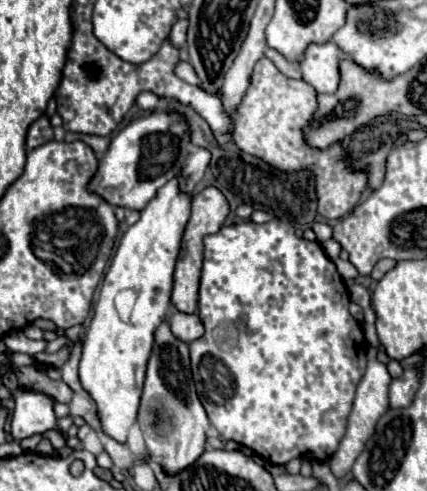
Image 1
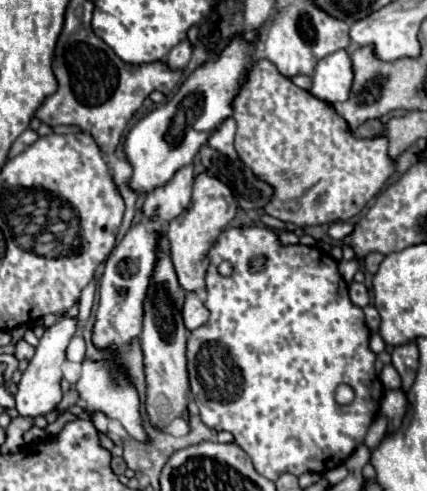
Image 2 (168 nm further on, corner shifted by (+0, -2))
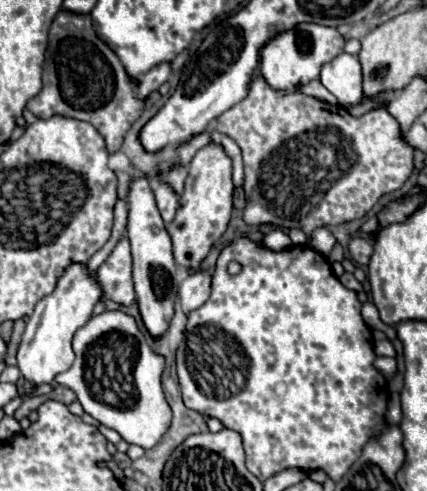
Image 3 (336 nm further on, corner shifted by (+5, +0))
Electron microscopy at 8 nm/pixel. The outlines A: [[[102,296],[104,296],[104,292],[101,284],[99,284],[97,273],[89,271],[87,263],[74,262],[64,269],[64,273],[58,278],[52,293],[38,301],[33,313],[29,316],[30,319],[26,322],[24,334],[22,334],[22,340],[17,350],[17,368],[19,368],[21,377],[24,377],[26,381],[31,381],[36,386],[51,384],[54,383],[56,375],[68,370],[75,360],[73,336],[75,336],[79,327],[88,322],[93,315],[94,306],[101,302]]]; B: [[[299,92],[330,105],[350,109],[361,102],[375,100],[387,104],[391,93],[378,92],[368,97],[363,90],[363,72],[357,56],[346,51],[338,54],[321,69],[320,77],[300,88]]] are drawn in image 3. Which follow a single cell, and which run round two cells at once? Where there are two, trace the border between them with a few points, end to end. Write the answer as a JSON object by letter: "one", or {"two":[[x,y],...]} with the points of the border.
{"A":"one","B":{"two":[[319,78],[321,84],[339,104]]}}

